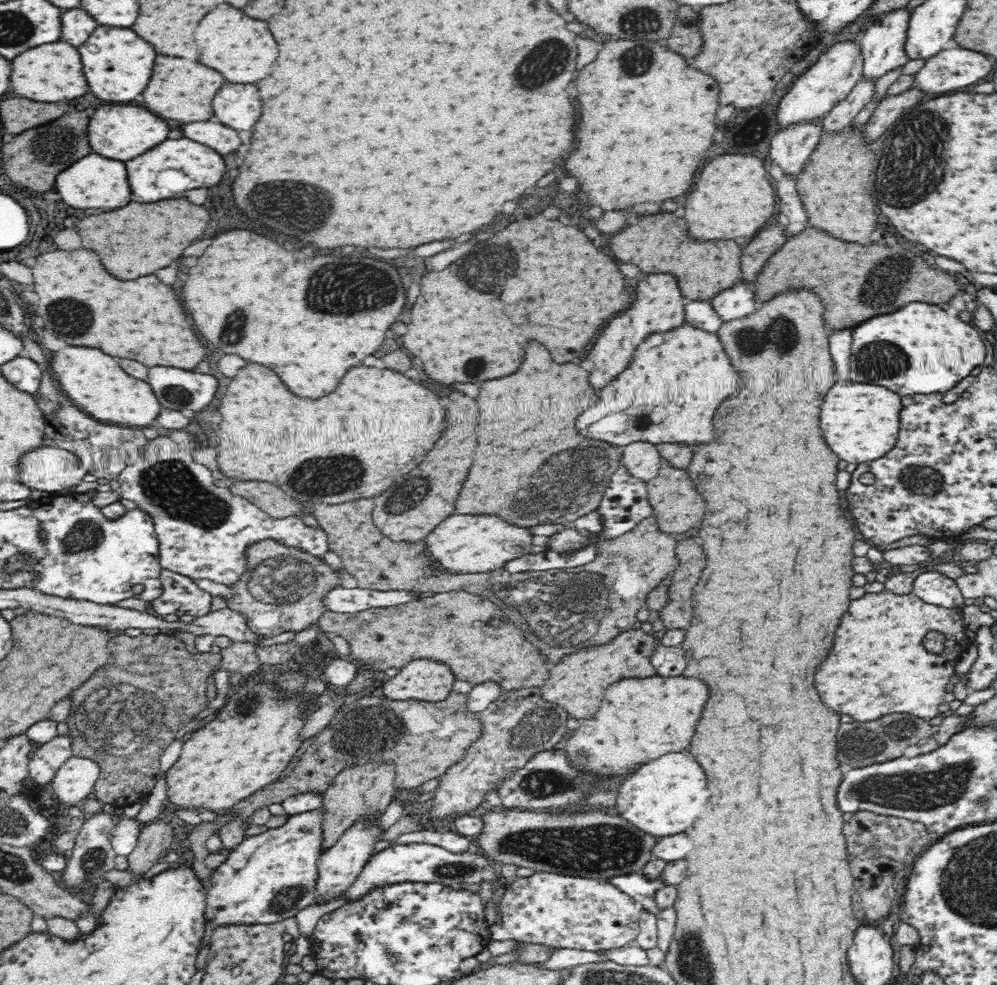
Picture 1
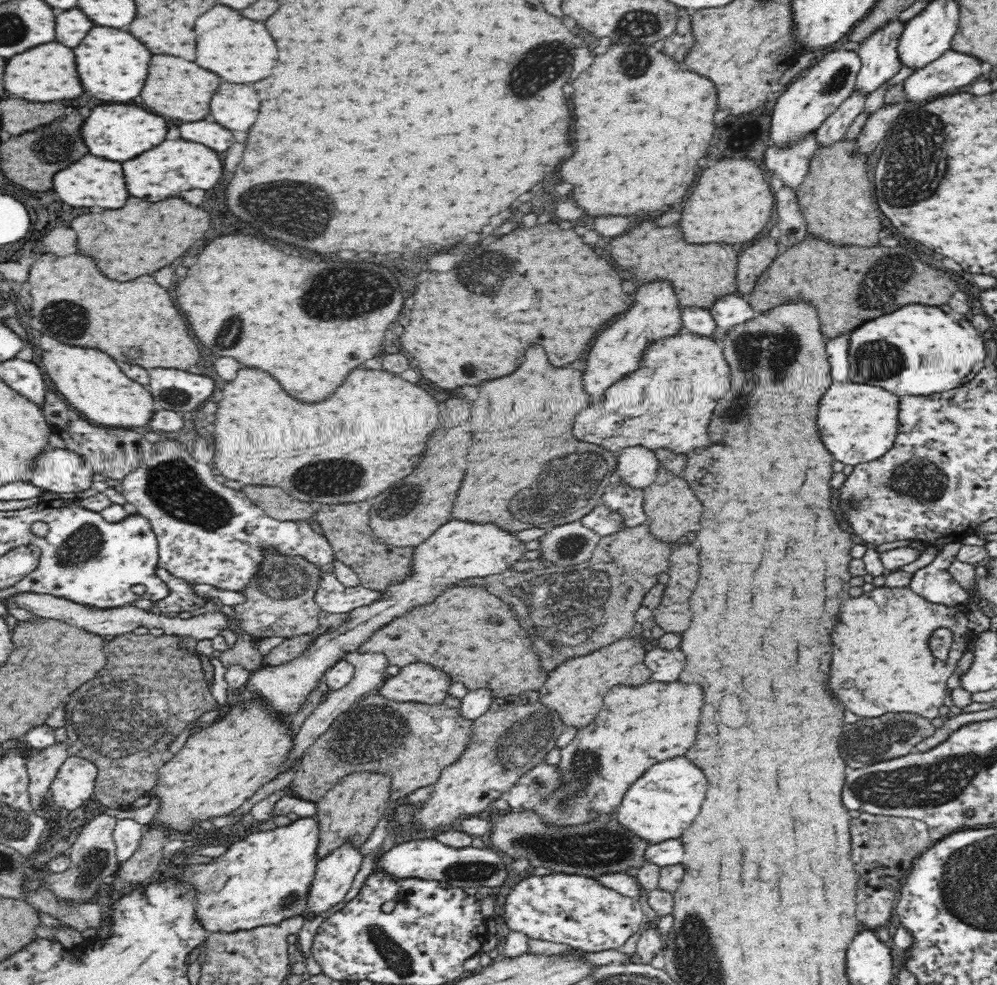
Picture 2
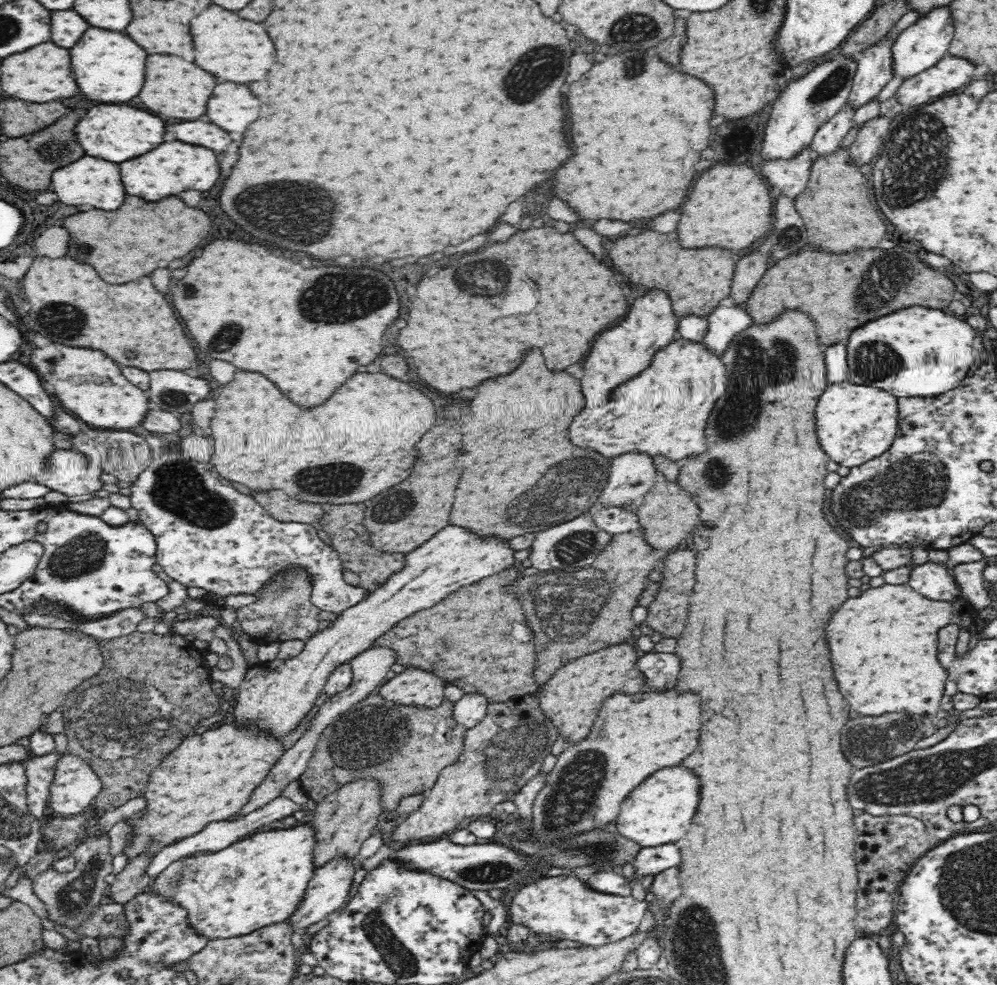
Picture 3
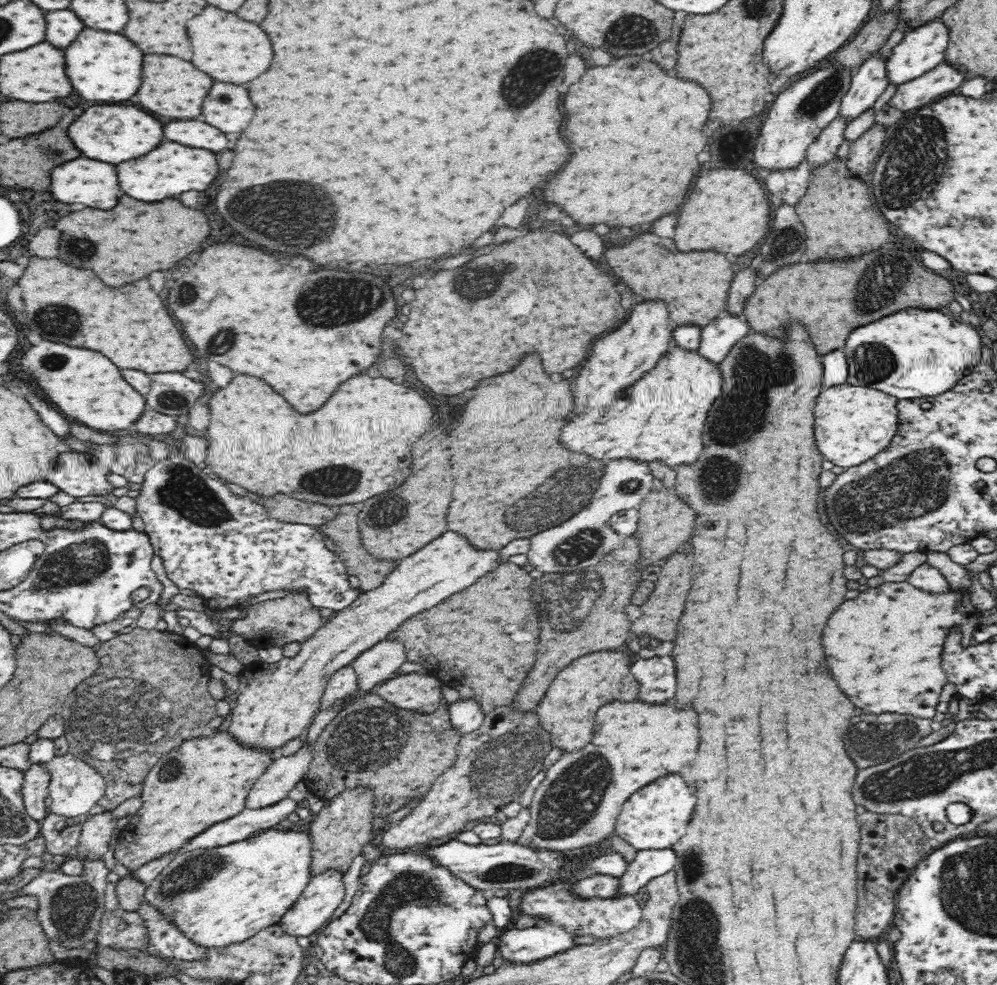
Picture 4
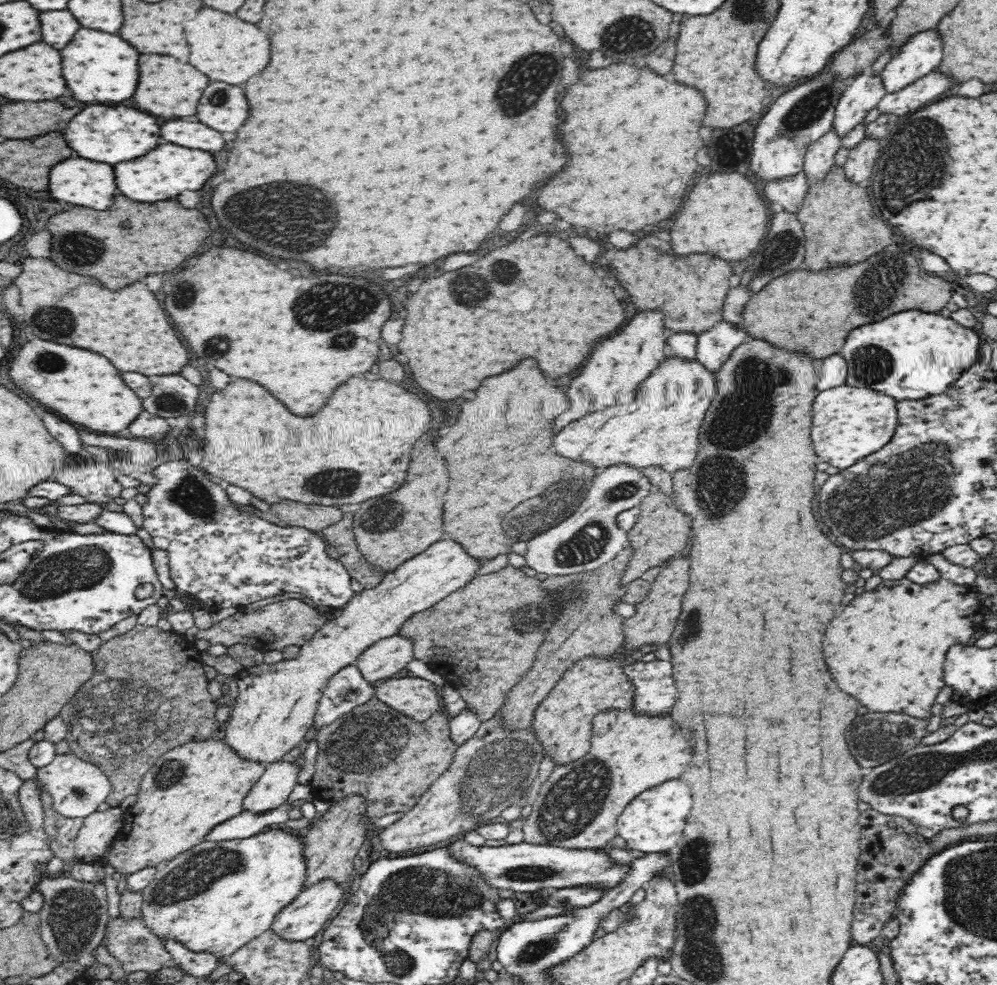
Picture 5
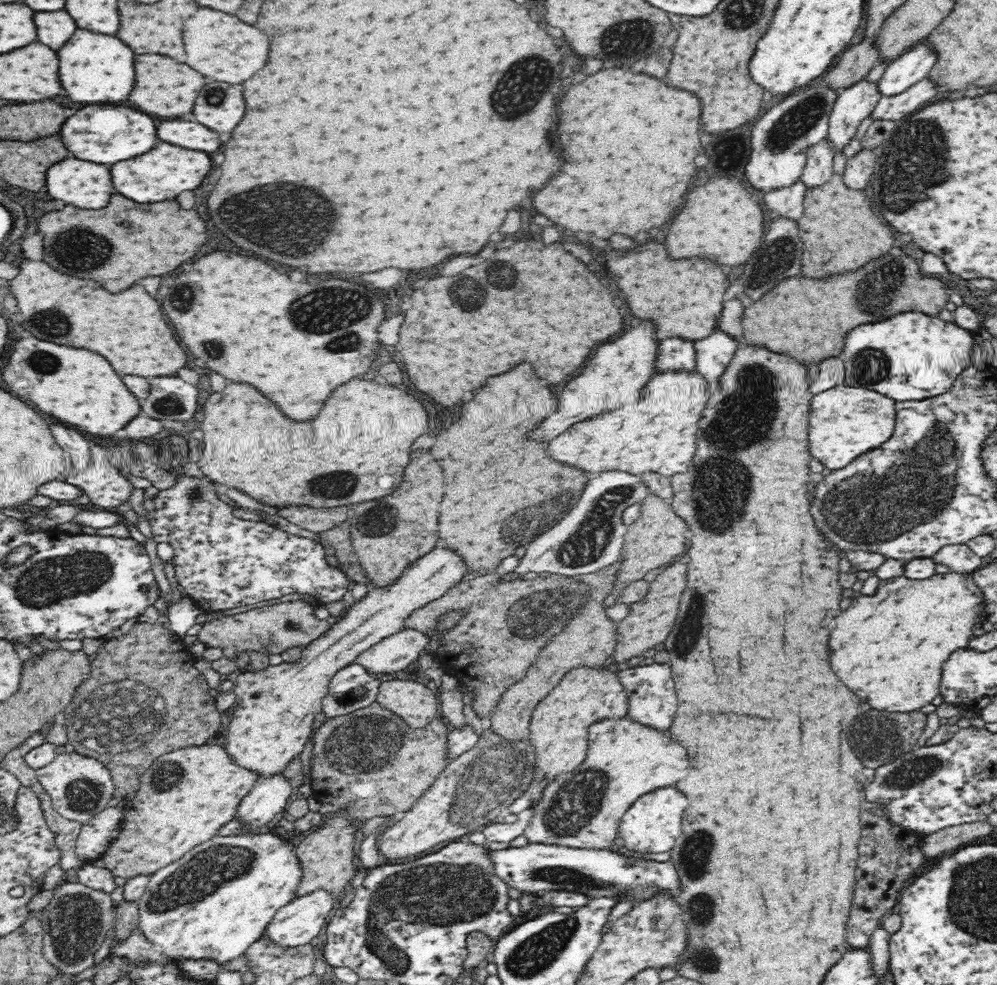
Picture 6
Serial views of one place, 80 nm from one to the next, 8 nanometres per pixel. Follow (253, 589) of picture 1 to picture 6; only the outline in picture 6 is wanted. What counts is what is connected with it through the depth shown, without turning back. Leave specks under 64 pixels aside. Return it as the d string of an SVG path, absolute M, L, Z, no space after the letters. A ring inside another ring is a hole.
M292 601L221 616L219 619L202 624L198 632L198 640L213 648L219 648L228 661L236 662L239 656L246 652L272 656L272 654L282 654L294 647L304 649L328 632L331 626L326 620L318 620L314 616L313 608L314 605L306 601Z

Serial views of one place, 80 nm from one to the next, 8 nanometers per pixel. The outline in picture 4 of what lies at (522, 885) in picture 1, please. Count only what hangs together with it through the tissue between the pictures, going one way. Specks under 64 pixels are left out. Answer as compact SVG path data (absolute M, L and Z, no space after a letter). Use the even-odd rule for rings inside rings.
M552 884L546 888L534 888L532 892L526 892L520 900L519 911L521 914L534 916L537 924L548 921L556 921L565 925L578 936L592 936L595 940L605 939L626 932L639 923L642 918L642 903L638 903L633 896L626 898L592 898L592 900L580 900L567 892L569 884Z

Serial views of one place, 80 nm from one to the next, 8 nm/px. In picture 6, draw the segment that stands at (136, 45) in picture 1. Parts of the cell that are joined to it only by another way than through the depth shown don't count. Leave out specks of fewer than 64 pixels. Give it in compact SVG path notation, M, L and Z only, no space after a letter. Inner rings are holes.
M76 30L72 38L56 52L58 54L58 78L62 88L66 90L66 96L72 102L80 104L108 104L108 102L120 102L126 100L132 86L134 86L134 54L132 50L122 44L116 36L106 36L106 34L96 34L96 32L86 32L86 30Z

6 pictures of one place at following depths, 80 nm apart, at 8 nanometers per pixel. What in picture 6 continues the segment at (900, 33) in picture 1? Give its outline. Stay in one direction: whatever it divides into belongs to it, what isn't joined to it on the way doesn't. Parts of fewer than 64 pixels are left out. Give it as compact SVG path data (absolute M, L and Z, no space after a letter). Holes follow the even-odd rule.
M866 79L860 80L858 84L850 86L850 88L841 89L838 92L837 101L835 102L835 106L832 108L832 112L829 116L828 130L825 138L833 154L844 152L846 144L850 144L850 142L854 140L860 122L871 115L876 104L878 104L880 97L881 94L877 89L877 83L870 82Z

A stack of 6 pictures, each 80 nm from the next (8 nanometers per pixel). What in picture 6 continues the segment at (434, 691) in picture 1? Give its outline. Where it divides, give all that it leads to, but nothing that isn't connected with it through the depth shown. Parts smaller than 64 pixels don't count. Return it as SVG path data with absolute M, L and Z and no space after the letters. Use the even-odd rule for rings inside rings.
M393 679L382 683L377 703L399 716L410 728L424 728L436 719L439 700L428 685Z

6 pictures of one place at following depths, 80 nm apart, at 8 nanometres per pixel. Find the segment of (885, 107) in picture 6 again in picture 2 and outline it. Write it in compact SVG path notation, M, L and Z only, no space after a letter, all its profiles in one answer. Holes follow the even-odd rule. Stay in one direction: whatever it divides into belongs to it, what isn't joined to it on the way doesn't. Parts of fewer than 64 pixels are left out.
M948 50L941 58L910 74L903 82L903 101L911 106L952 94L980 76L980 62Z

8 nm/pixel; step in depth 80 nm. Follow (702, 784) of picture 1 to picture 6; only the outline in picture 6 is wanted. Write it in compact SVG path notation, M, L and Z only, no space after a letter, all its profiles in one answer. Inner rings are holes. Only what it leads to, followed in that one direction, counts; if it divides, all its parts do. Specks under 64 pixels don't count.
M660 788L636 800L625 812L619 824L618 836L624 840L624 848L640 854L662 854L671 852L676 840L682 836L682 812L686 798L674 788Z

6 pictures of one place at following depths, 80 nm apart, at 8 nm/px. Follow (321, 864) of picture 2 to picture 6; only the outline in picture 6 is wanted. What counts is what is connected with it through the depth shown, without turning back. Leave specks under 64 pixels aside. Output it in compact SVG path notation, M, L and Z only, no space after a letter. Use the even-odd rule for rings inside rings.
M318 891L304 896L304 898L295 898L286 906L283 906L272 917L268 926L264 929L263 938L274 947L280 948L298 948L310 944L314 938L320 934L320 930L326 924L325 919L334 906L334 898L326 891Z

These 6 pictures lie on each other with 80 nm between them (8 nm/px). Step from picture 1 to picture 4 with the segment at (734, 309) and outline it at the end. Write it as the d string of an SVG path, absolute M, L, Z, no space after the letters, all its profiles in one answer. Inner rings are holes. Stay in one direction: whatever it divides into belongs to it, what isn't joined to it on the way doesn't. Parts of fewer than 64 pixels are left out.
M727 311L722 312L712 325L700 331L697 353L710 364L718 366L732 347L749 334L749 329L744 317L734 318Z

